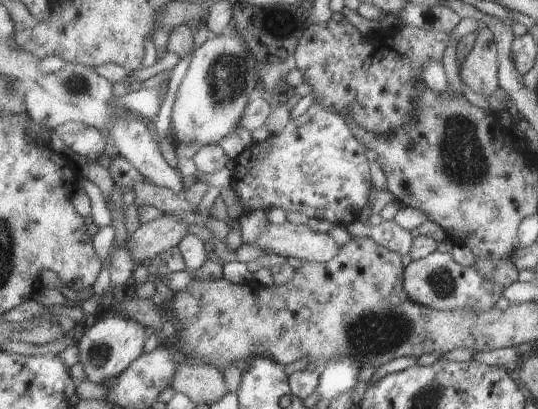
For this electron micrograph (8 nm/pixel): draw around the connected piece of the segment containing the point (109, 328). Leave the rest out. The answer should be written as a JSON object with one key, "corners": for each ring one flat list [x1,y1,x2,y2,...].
{"corners":[[109,312,105,313,102,319,92,320,88,326,88,330,77,345,80,350,79,361,81,361,87,373,87,378,92,382,103,384,104,381,121,375,134,361,137,361,137,359,146,353,145,345,147,345,147,339,149,339,150,334,147,332,146,325,120,313]]}

